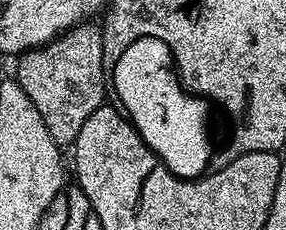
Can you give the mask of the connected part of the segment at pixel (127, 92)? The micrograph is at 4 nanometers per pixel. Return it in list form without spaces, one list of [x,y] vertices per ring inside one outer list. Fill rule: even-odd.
[[[137,35],[124,48],[119,49],[115,57],[116,65],[110,68],[110,88],[116,91],[119,107],[123,109],[132,121],[140,136],[147,142],[160,161],[168,167],[175,176],[182,180],[195,180],[207,173],[208,159],[212,156],[212,140],[208,137],[208,108],[201,97],[191,93],[184,87],[180,73],[176,71],[174,53],[167,39],[161,36]]]

